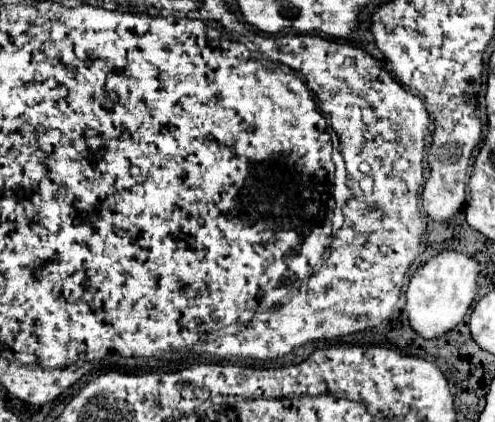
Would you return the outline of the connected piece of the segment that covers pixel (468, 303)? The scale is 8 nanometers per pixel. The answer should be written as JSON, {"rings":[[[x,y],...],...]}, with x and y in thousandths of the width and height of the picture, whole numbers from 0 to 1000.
{"rings":[[[887,595],[867,618],[859,618],[830,656],[822,680],[822,742],[830,775],[859,803],[891,799],[895,789],[923,775],[943,737],[956,727],[968,690],[968,623],[927,595]]]}

